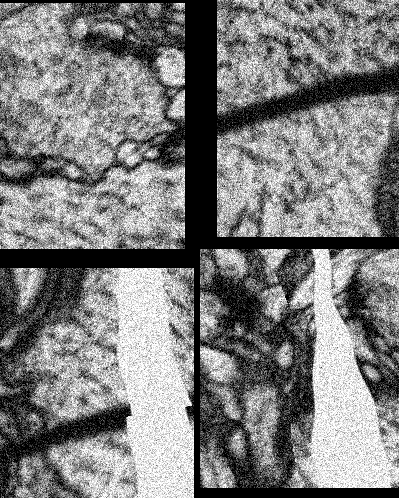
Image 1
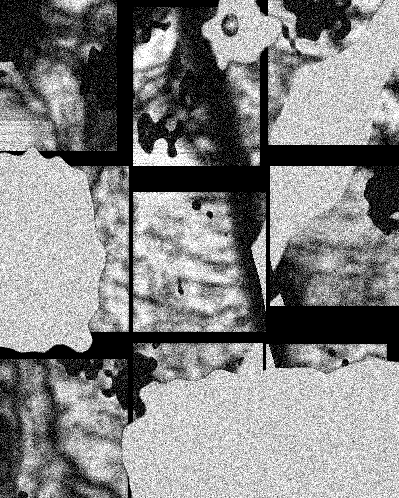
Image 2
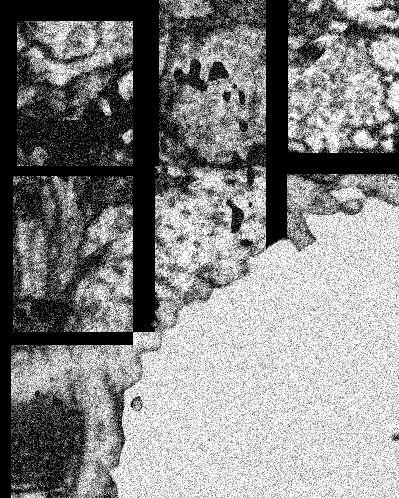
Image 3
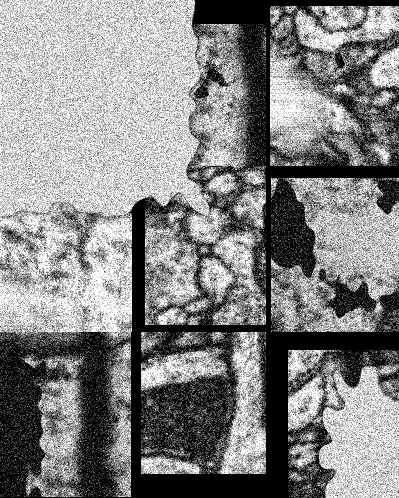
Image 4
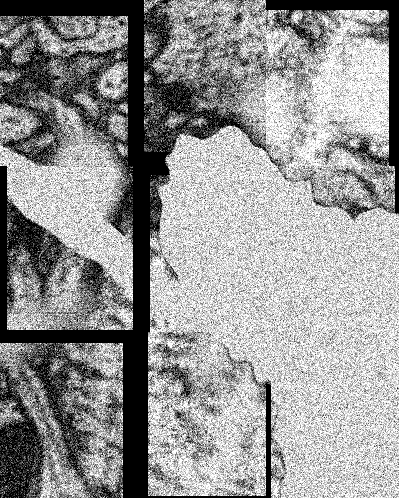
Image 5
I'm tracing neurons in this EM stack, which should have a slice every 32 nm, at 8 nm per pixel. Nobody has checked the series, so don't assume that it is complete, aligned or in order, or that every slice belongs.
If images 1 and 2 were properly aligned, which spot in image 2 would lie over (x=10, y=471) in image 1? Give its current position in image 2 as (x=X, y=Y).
(x=13, y=461)

